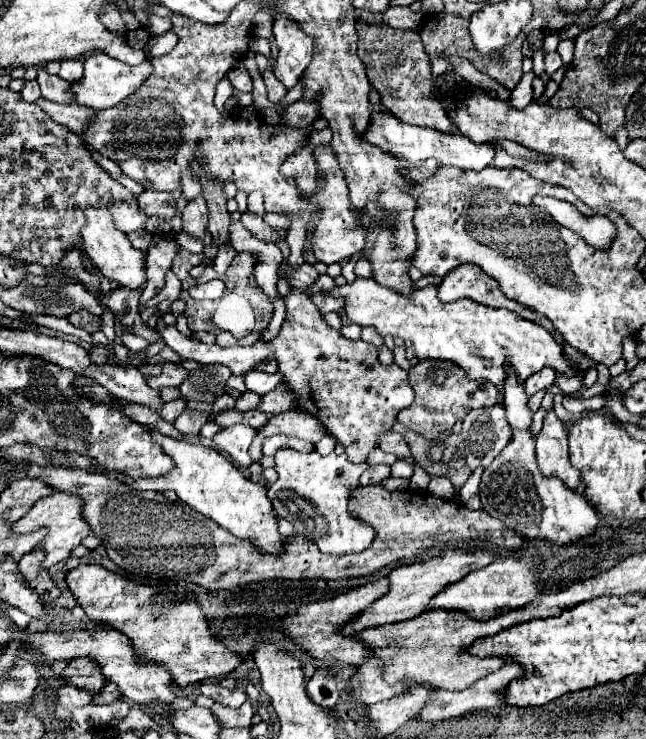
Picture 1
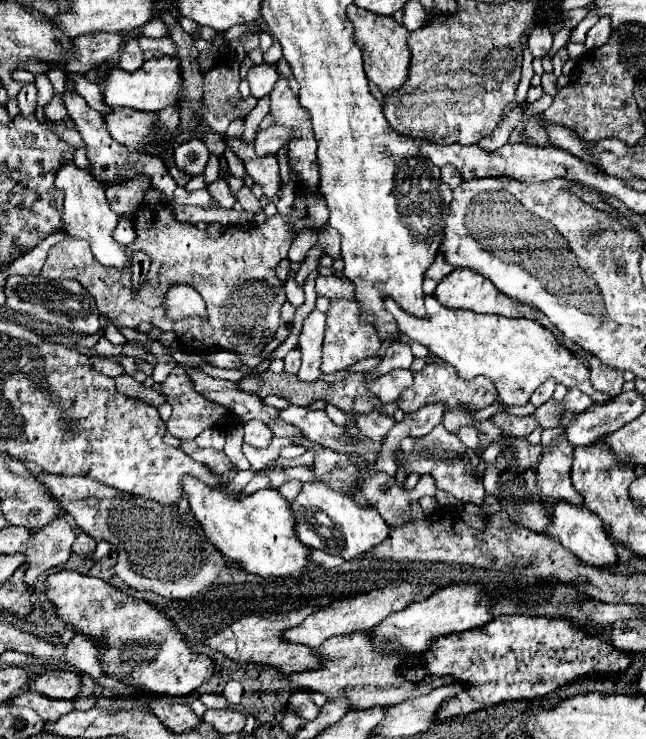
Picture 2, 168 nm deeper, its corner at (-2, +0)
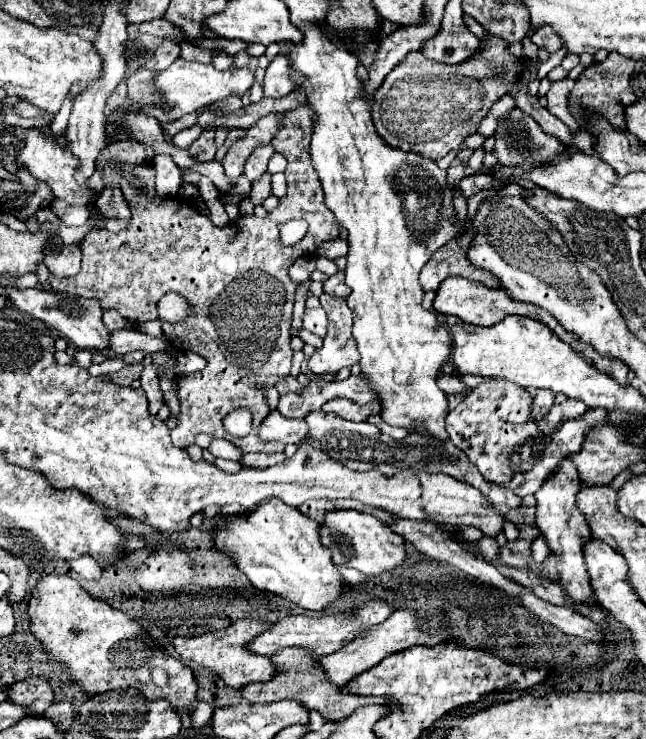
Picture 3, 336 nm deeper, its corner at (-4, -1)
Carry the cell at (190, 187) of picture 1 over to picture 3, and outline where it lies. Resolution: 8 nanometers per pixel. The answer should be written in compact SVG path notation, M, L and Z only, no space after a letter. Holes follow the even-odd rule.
M204 129L202 135L188 147L190 149L190 155L196 159L196 161L212 161L214 155L216 155L216 143L214 143L214 133L216 129Z

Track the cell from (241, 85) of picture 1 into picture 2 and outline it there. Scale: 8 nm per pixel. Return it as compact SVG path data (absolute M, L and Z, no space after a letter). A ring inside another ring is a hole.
M260 64L260 66L252 66L248 70L248 76L246 76L248 84L250 84L250 90L252 90L252 96L254 98L262 98L262 96L268 96L278 80L278 72L272 64Z

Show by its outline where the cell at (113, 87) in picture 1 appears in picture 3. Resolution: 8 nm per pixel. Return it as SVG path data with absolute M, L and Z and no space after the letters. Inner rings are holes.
M176 59L166 71L156 73L154 81L156 81L156 87L164 93L164 97L168 97L168 101L172 101L176 105L176 113L172 113L172 121L176 121L178 117L182 117L186 113L200 111L200 109L204 109L208 105L214 105L218 101L228 99L230 95L242 97L252 87L254 73L248 67L240 69L240 67L232 65L232 67L224 69L224 71L220 71L214 65Z

